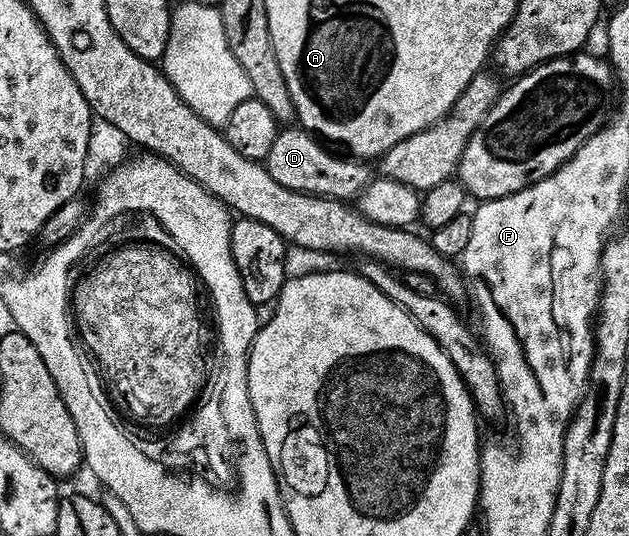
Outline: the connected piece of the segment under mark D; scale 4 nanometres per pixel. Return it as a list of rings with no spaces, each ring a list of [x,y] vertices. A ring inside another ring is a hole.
[[[299,126],[281,128],[266,156],[266,166],[271,175],[280,183],[292,189],[313,194],[338,198],[346,201],[355,197],[366,187],[370,175],[365,162],[346,156],[340,157],[328,151],[328,148],[315,134]]]

